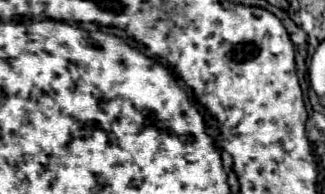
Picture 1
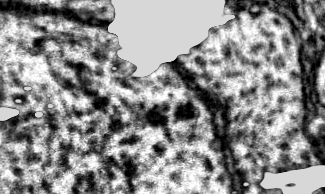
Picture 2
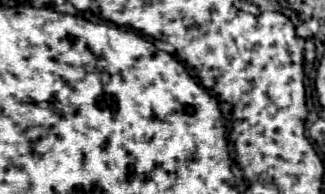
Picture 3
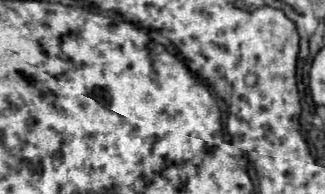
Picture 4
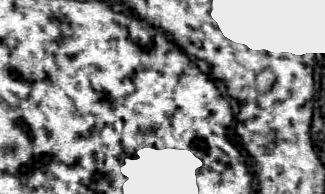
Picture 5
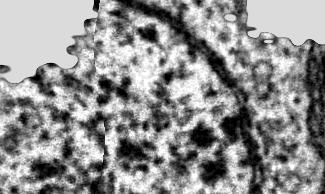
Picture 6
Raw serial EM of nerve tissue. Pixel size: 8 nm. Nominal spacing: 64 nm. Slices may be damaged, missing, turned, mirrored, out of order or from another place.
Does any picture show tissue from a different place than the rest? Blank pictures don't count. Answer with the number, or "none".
none

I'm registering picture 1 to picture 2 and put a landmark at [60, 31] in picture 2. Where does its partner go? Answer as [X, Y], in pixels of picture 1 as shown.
[57, 33]

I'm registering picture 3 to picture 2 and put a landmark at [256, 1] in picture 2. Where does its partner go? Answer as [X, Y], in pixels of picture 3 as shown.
[256, 2]

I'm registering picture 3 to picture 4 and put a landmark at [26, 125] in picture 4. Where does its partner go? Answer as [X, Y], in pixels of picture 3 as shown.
[20, 122]

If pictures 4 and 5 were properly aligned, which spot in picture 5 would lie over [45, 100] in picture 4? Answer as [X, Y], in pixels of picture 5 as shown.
[36, 98]

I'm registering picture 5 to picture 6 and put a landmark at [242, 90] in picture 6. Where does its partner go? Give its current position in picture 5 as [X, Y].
[241, 100]

